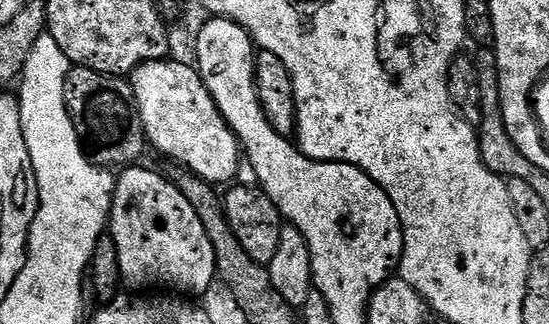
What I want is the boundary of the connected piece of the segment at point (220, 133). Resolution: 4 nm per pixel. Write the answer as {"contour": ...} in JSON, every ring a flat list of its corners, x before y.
{"contour":[[169,58,157,59,142,63,129,76,128,82,136,97,138,116,146,130,146,137,151,148,154,147,162,155,174,159,175,164,181,165,187,171,200,177,205,183,215,185,230,185,237,180,238,169,243,166,244,156,238,145,238,138,224,121,220,109,216,109,216,101,208,93,204,81,198,76,197,70,186,63,170,63]]}

